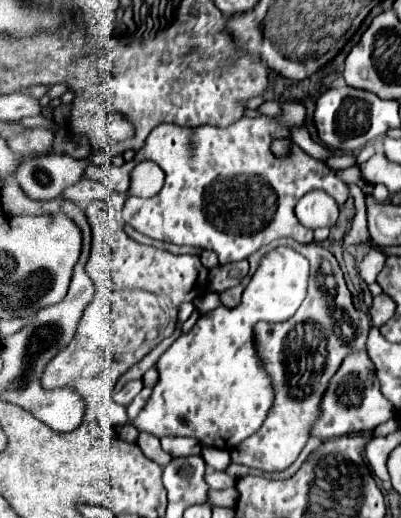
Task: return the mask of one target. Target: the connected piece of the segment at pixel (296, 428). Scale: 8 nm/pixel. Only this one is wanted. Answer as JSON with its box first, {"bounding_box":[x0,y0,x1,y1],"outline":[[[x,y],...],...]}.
{"bounding_box":[231,238,371,472],"outline":[[[291,238],[277,240],[249,258],[251,272],[257,270],[257,258],[265,256],[265,250],[273,250],[285,242],[311,262],[309,292],[301,308],[287,322],[255,326],[255,348],[263,370],[271,378],[275,400],[259,432],[231,450],[233,462],[253,466],[263,472],[285,470],[297,460],[299,452],[311,438],[311,428],[321,416],[321,400],[327,392],[329,380],[335,376],[347,354],[365,350],[365,340],[371,328],[369,316],[353,306],[353,296],[345,284],[339,262],[329,250],[315,242],[299,244]]]}

